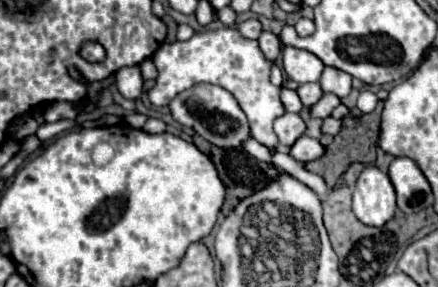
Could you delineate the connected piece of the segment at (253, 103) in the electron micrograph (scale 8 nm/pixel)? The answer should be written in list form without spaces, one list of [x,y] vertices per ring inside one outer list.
[[[224,27],[216,31],[206,31],[202,35],[194,35],[188,41],[162,43],[158,53],[154,53],[152,61],[158,67],[156,85],[148,93],[152,105],[168,105],[176,95],[191,87],[195,81],[220,85],[236,97],[236,101],[248,115],[252,137],[276,149],[278,137],[272,131],[272,121],[284,113],[284,107],[278,97],[280,87],[274,87],[270,83],[272,63],[264,59],[258,41],[240,37],[236,27]]]

